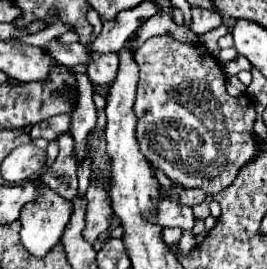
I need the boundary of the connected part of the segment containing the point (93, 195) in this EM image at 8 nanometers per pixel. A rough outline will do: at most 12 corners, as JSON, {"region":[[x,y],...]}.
{"region":[[103,187],[87,189],[83,237],[93,243],[107,231],[113,209]]}

